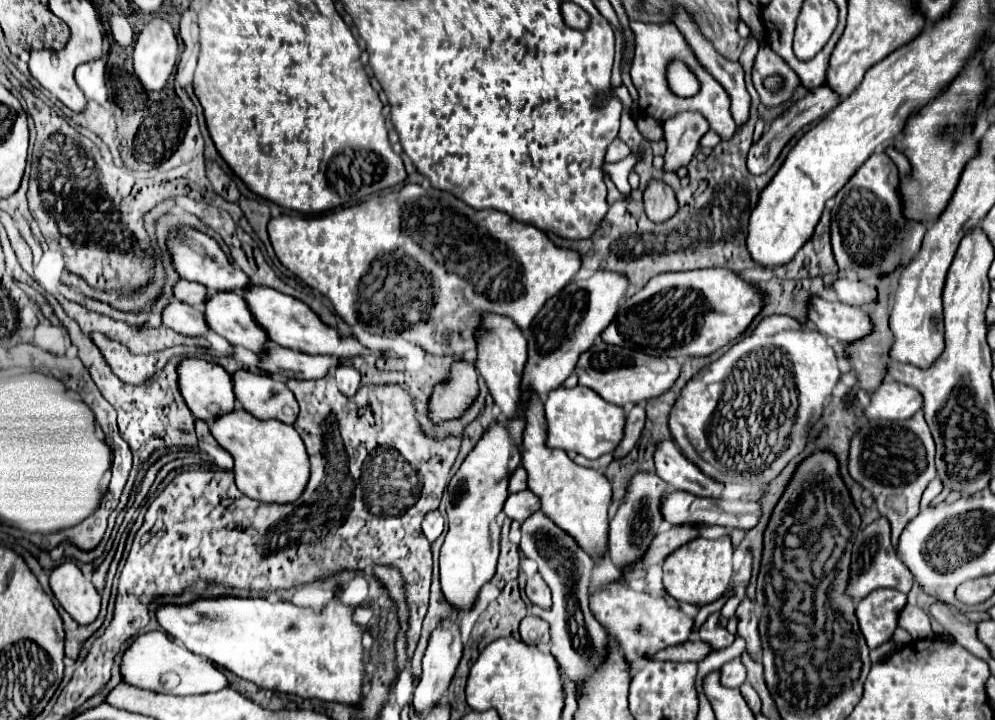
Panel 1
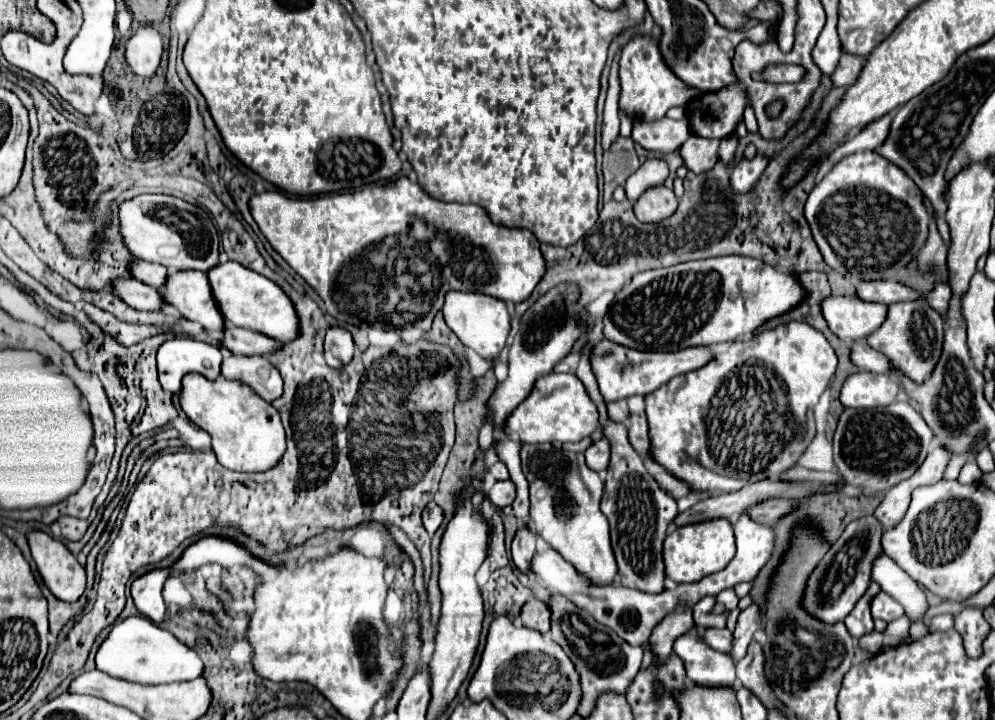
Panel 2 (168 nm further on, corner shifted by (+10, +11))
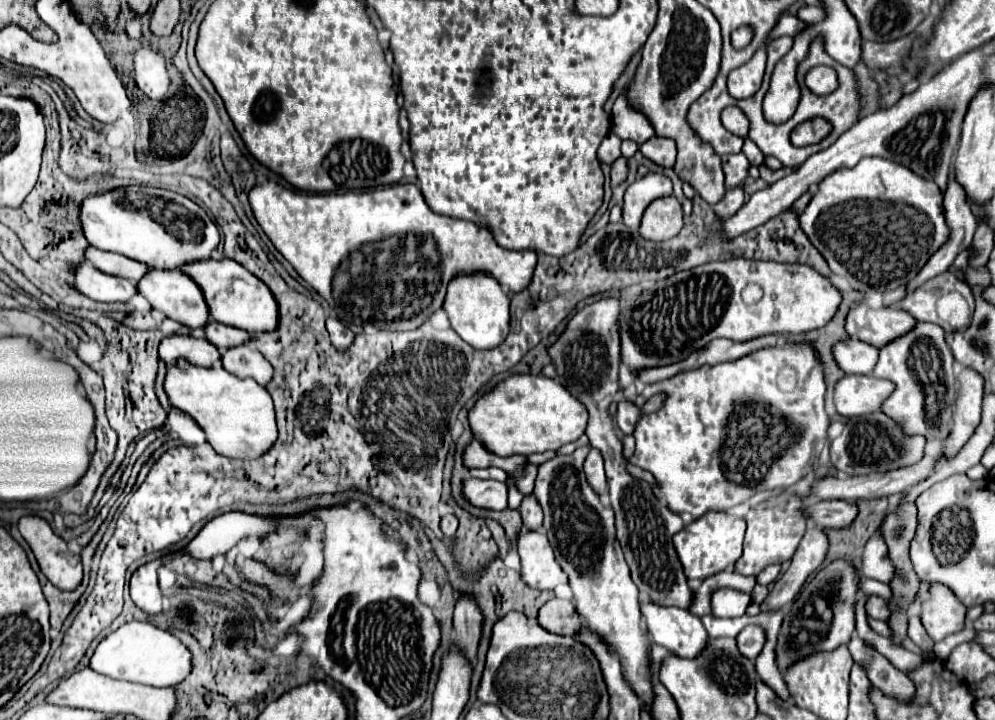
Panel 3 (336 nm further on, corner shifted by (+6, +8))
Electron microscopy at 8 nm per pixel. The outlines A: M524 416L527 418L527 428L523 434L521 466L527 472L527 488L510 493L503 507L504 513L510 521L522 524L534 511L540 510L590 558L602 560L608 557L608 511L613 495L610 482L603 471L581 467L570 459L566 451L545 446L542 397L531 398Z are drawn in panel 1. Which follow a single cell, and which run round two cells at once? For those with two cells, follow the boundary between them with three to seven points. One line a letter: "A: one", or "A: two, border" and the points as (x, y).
A: two, border (527, 488), (539, 499), (539, 509)

